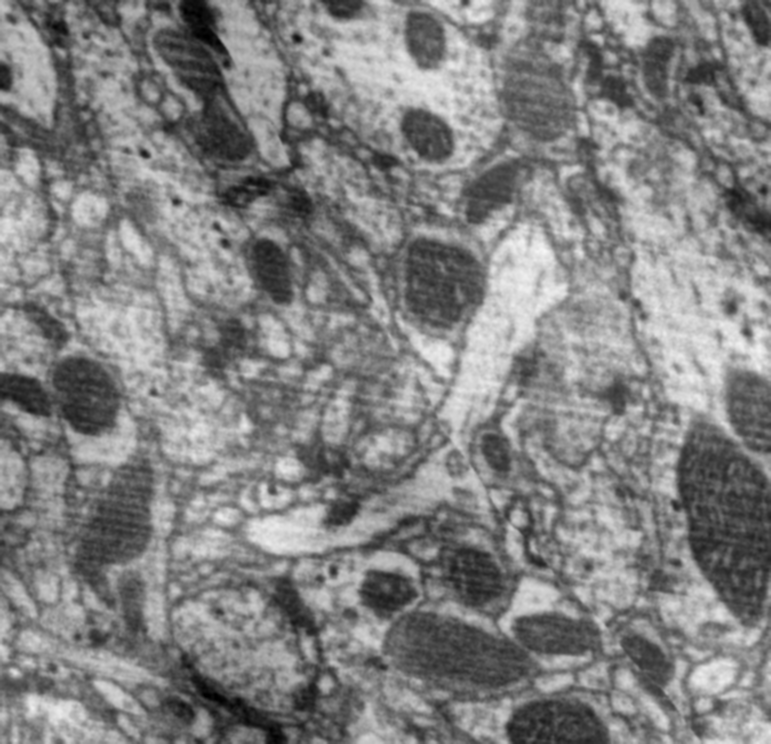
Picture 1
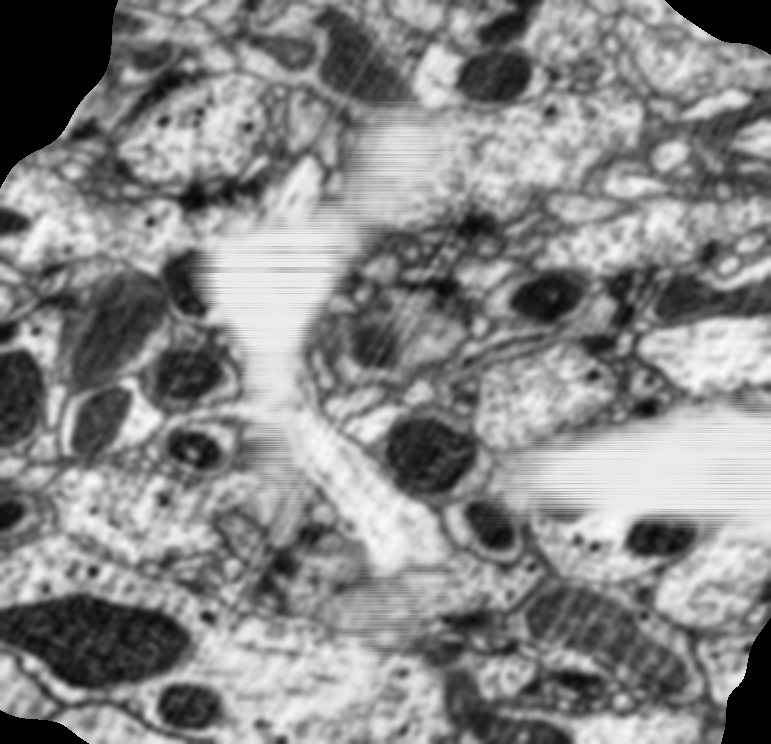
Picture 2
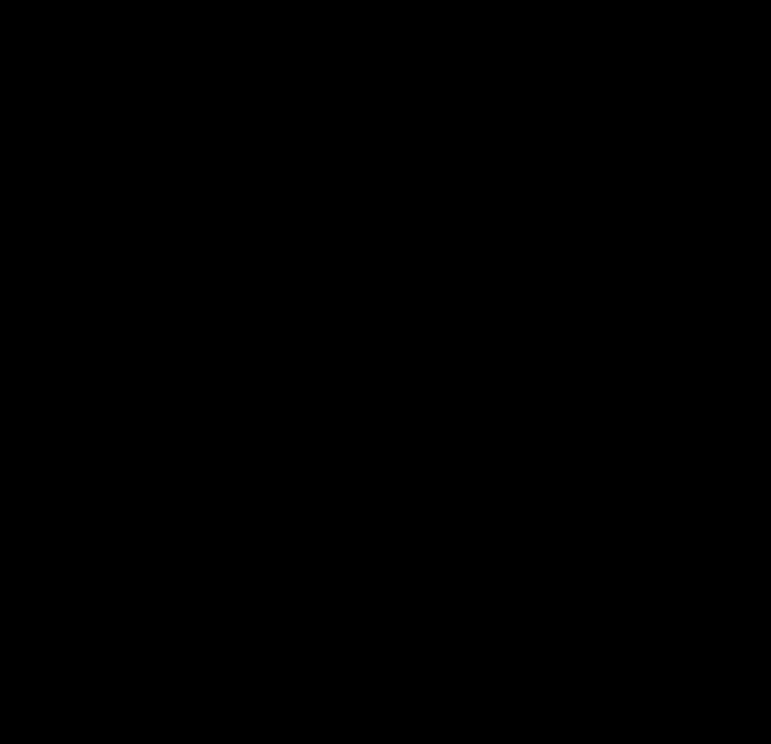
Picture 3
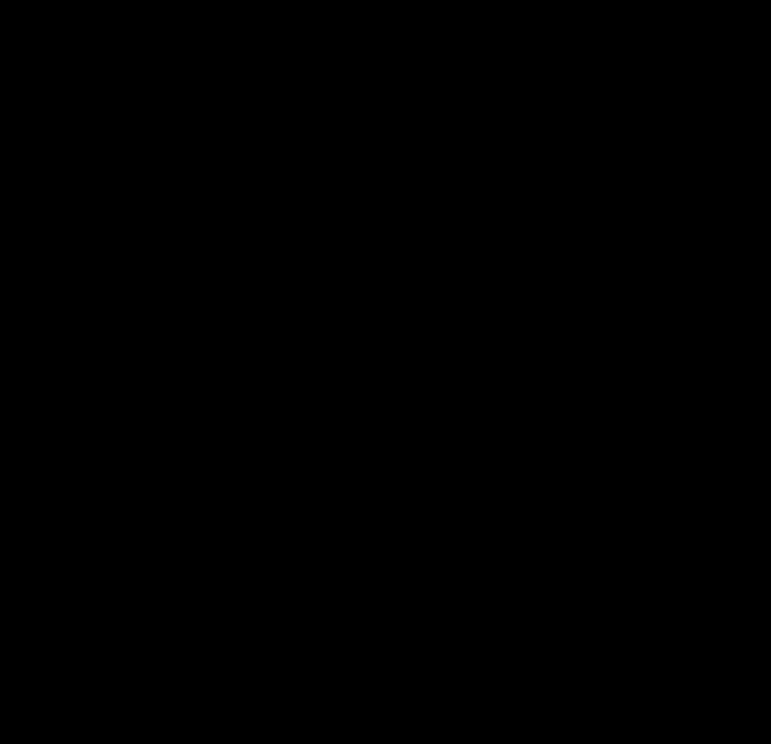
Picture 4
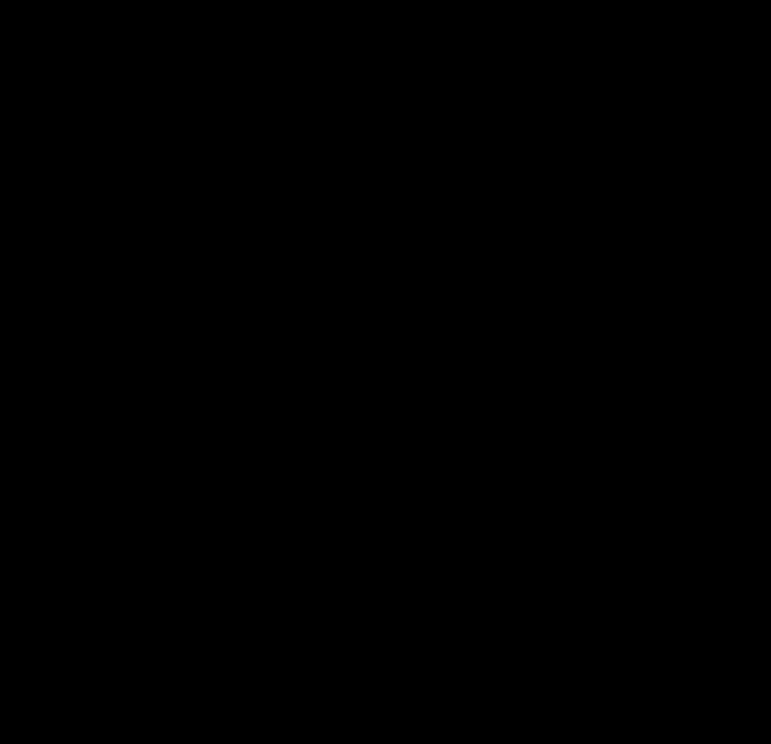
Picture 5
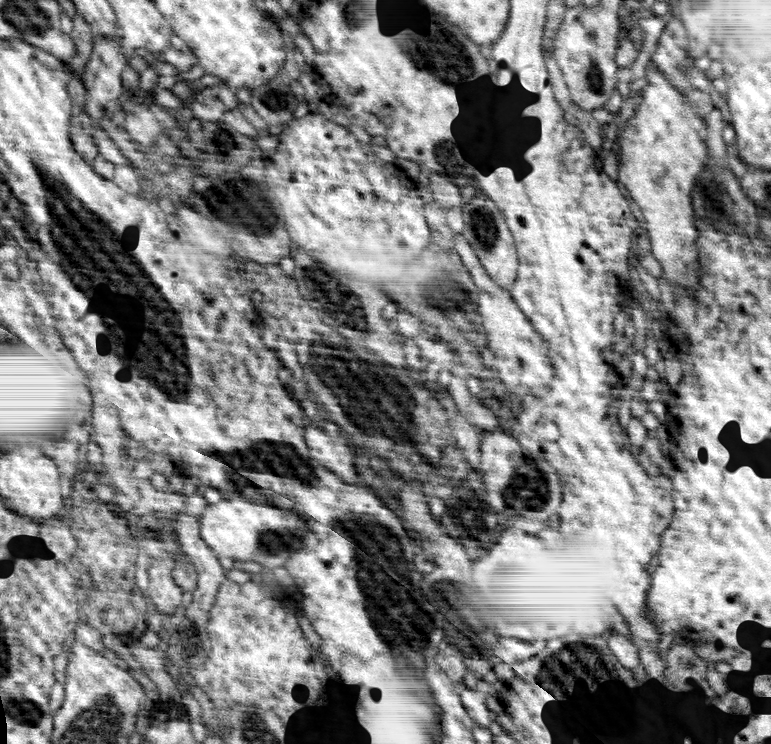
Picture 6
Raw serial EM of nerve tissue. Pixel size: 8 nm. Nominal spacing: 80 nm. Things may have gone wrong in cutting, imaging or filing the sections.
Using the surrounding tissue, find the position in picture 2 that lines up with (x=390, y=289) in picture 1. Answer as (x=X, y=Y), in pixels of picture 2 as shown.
(x=445, y=410)

